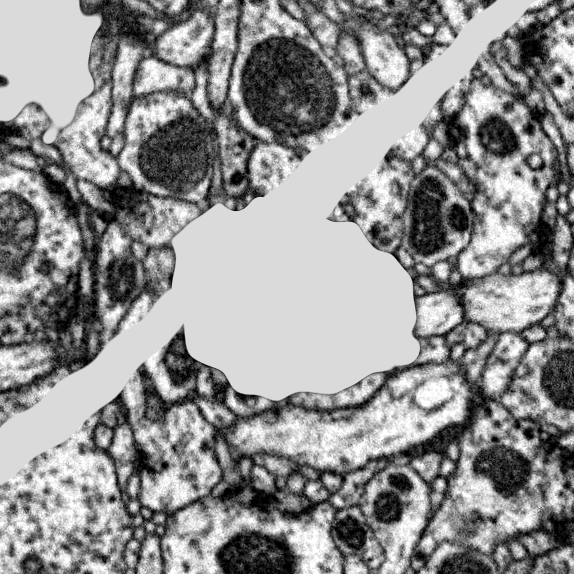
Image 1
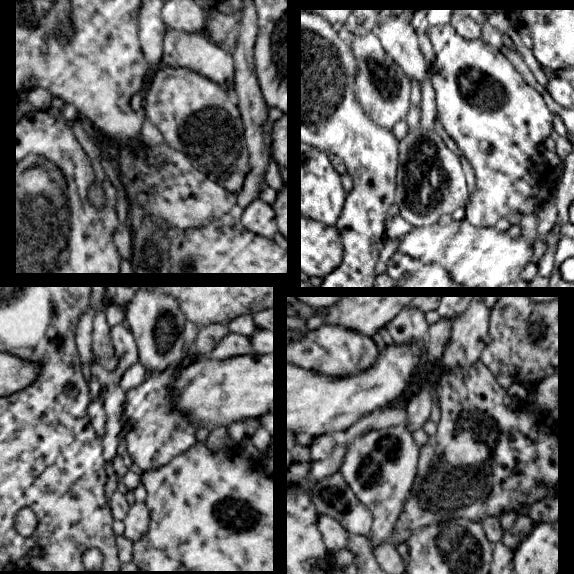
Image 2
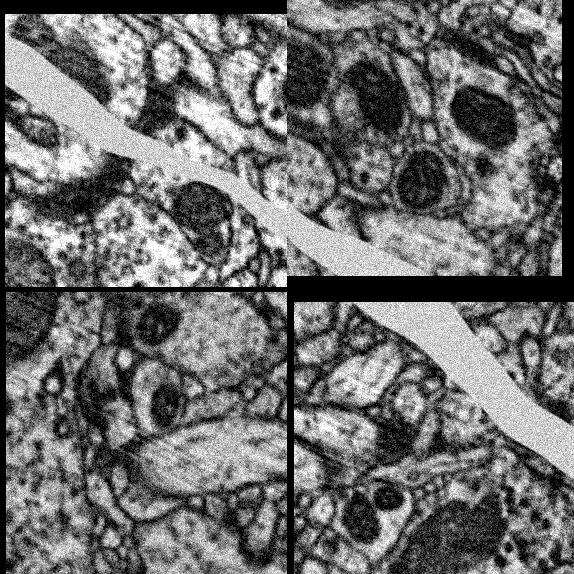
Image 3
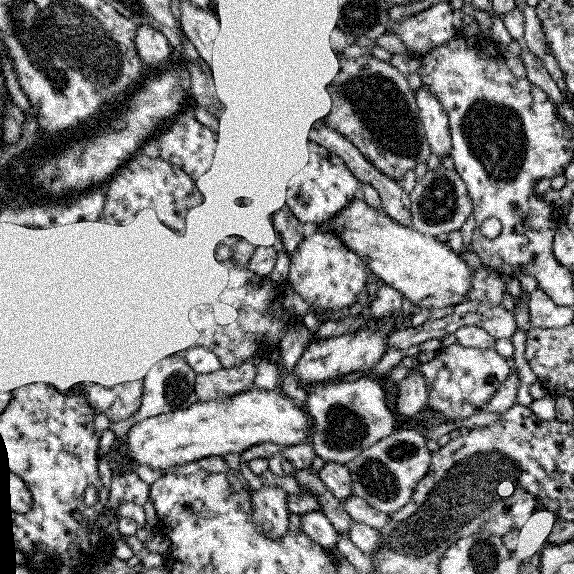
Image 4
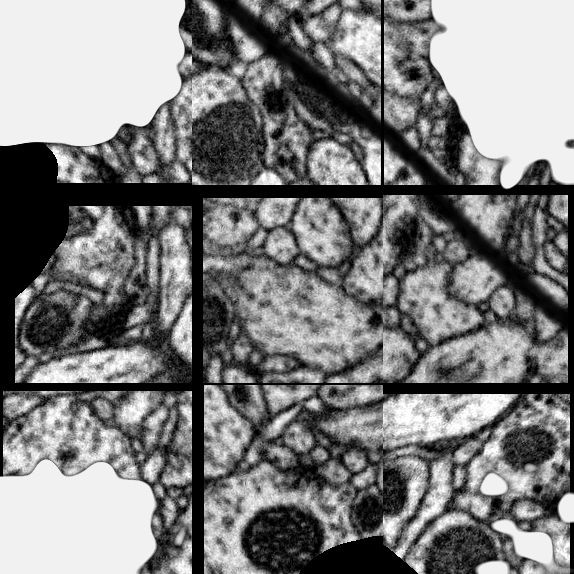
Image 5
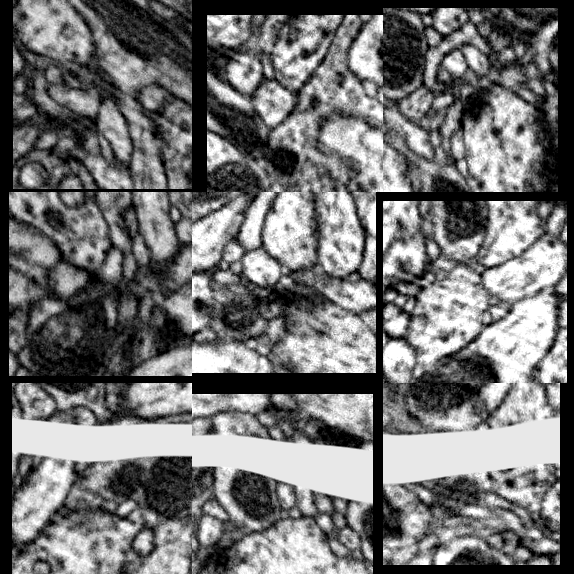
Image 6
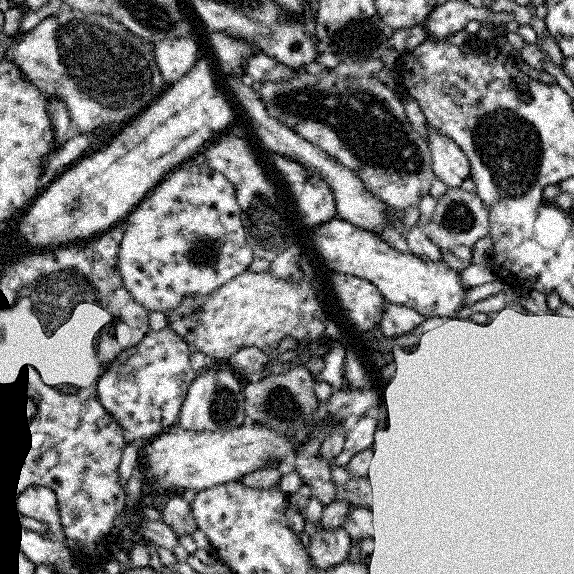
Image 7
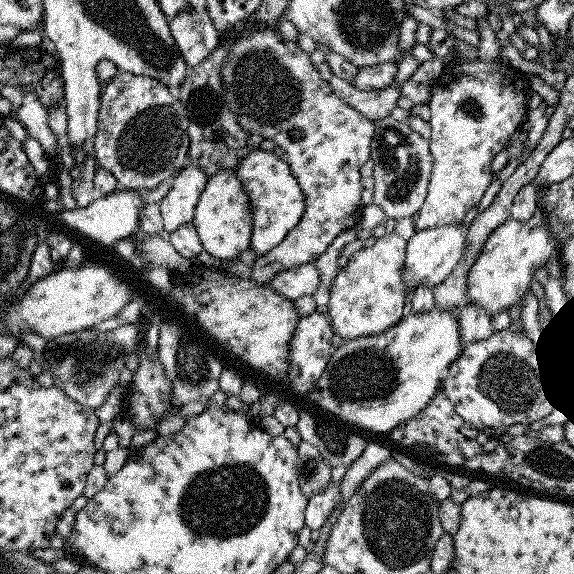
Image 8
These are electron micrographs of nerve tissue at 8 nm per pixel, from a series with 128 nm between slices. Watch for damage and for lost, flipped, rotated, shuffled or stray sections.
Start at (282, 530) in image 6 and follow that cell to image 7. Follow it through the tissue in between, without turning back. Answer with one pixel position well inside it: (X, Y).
(248, 530)

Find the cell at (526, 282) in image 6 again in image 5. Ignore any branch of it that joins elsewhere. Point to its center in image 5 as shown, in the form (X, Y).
(472, 282)

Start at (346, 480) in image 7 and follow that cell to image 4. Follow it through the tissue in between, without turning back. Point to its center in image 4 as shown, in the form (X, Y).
(309, 480)

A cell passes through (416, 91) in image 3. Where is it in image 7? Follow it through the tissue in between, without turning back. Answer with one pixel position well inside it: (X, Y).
(452, 165)

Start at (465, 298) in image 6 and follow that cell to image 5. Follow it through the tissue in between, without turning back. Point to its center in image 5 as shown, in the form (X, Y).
(427, 297)

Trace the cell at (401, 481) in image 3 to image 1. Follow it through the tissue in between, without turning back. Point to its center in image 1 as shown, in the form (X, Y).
(353, 485)

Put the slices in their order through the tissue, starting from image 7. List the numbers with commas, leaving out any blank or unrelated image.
7, 4, 3, 2, 1, 5, 8, 6

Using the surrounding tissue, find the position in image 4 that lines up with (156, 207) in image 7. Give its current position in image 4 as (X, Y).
(125, 191)

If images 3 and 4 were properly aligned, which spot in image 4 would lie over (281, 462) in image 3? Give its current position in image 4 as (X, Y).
(294, 429)

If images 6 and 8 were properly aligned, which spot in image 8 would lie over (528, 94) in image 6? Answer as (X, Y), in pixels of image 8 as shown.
(511, 71)

